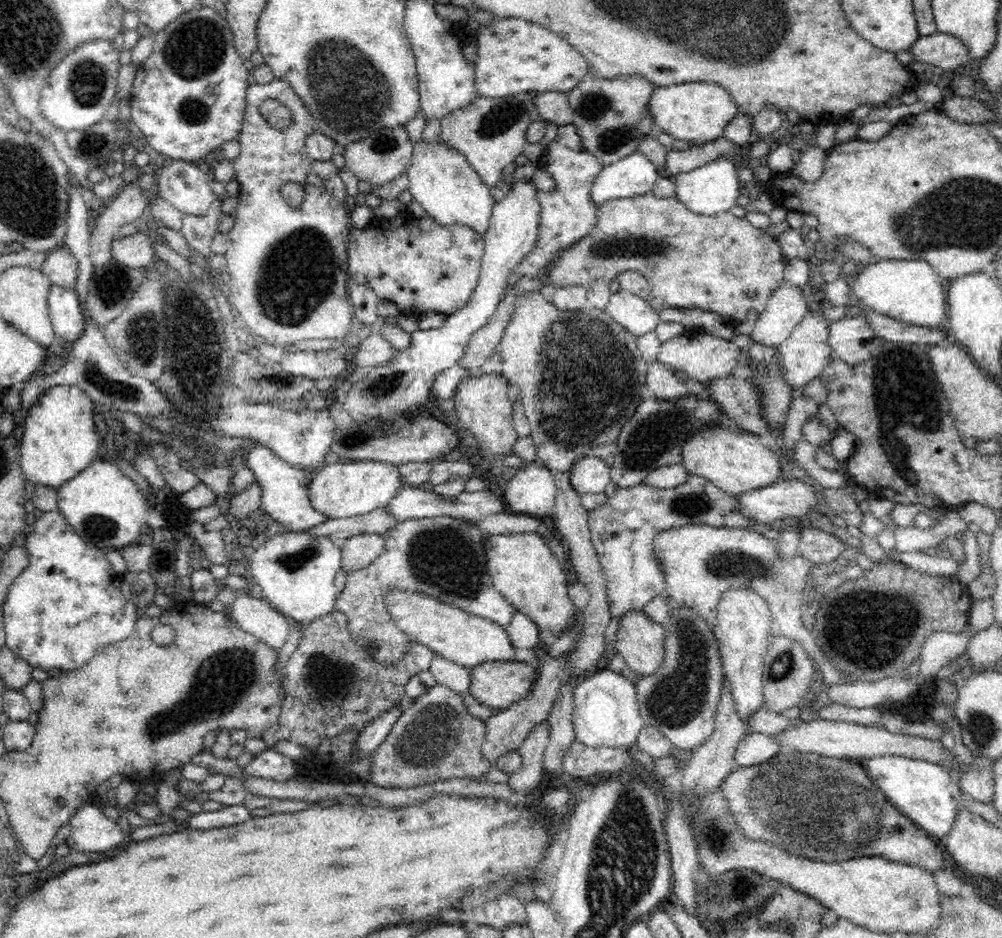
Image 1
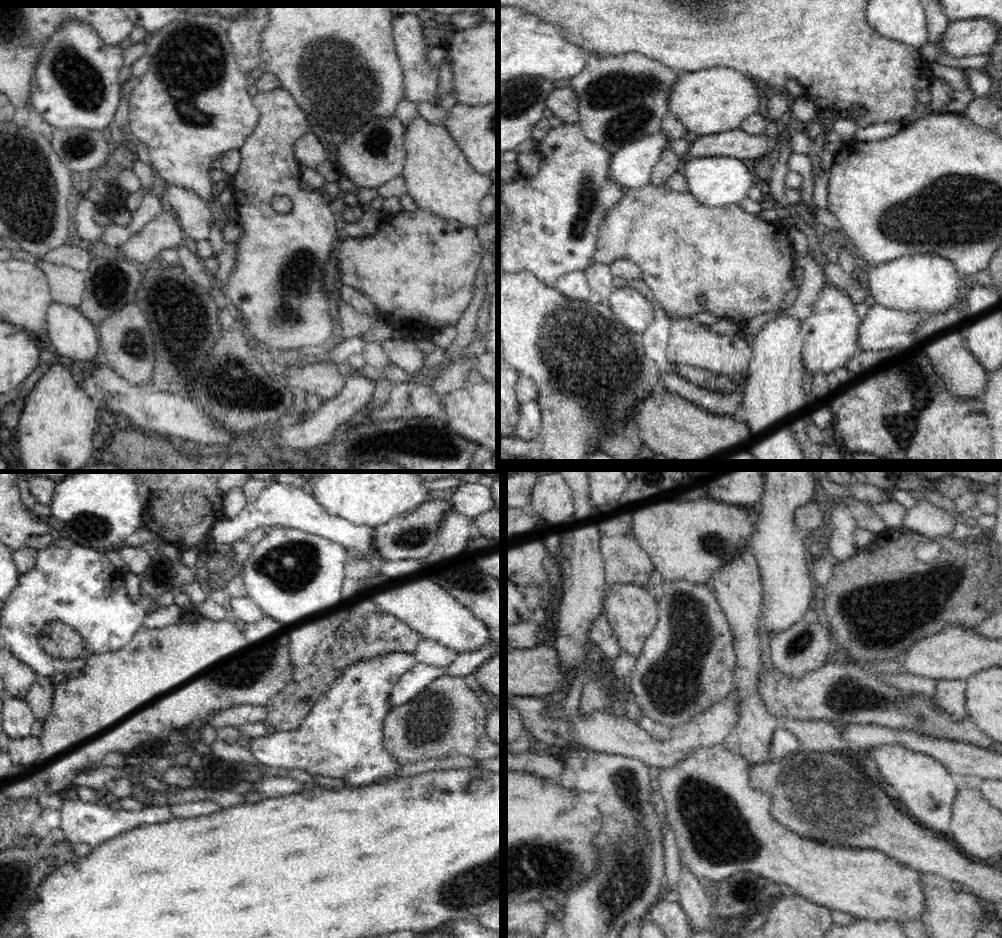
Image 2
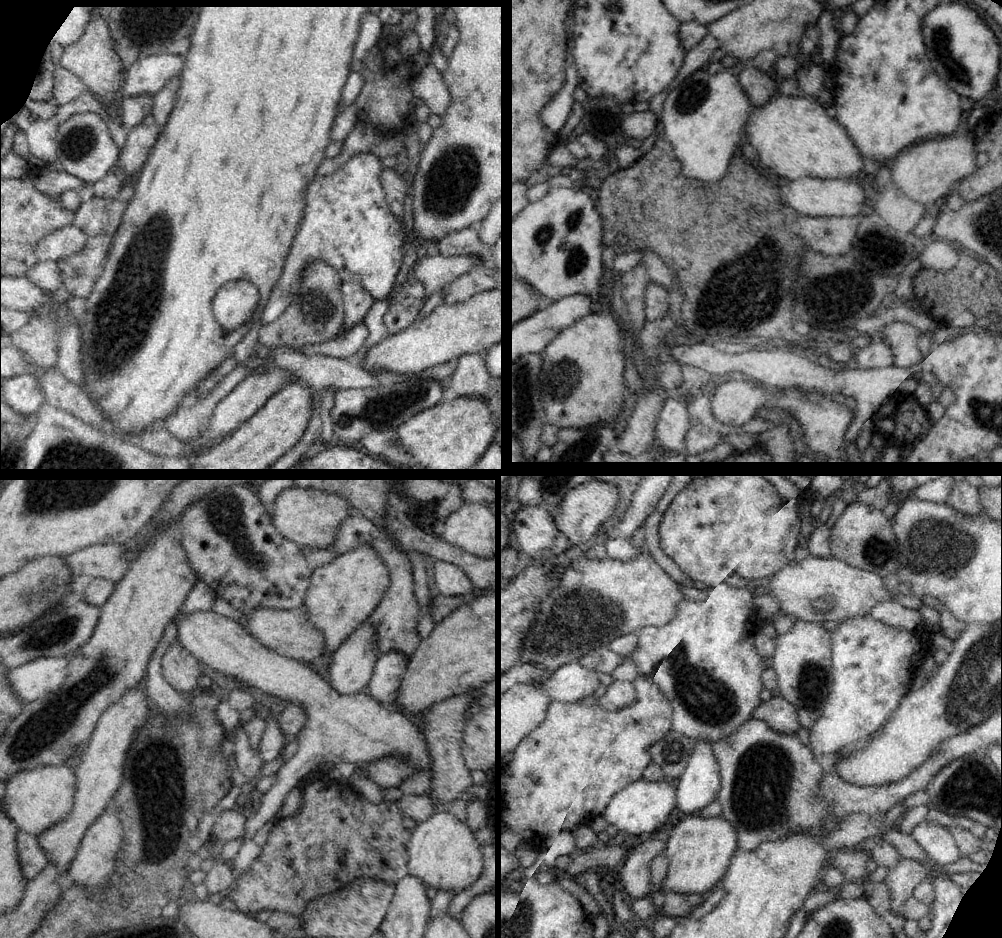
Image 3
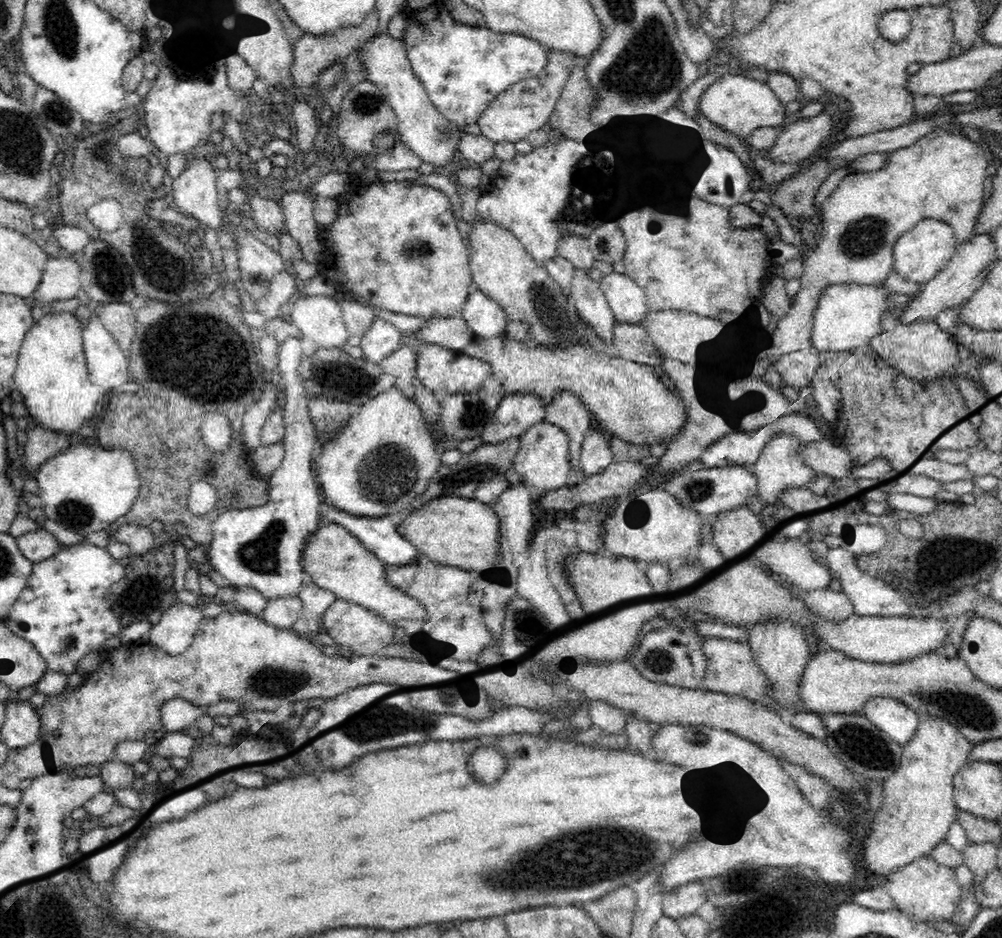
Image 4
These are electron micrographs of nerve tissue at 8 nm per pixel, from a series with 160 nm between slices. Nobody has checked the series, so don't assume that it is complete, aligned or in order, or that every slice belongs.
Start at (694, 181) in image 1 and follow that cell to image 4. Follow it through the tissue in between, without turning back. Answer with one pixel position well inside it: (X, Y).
(718, 176)

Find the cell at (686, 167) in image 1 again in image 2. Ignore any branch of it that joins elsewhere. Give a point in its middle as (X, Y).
(738, 144)

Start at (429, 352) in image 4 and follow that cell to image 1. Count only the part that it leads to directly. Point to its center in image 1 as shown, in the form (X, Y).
(482, 405)

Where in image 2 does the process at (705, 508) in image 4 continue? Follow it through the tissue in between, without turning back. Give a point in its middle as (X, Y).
(740, 483)

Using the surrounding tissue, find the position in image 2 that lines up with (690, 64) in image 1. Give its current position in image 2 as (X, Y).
(691, 58)

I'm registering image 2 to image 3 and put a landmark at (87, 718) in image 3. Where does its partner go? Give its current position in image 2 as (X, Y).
(911, 685)

